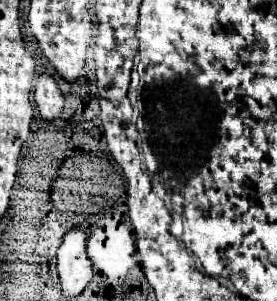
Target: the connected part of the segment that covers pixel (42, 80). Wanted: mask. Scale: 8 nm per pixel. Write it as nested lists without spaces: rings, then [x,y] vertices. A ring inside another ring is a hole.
[[[41,73],[37,77],[33,95],[35,95],[35,103],[37,103],[41,119],[51,121],[51,119],[59,117],[59,113],[63,109],[63,91],[59,89],[59,85],[51,73]]]

